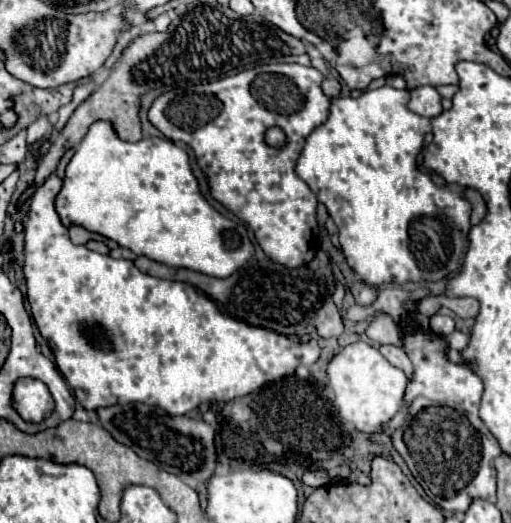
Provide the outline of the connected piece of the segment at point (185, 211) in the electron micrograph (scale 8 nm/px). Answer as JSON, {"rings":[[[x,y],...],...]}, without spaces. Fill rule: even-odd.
{"rings":[[[99,120],[95,122],[87,136],[81,140],[81,144],[77,146],[75,150],[75,156],[71,158],[71,162],[67,164],[65,168],[65,178],[63,178],[63,186],[61,186],[61,192],[57,194],[55,198],[55,208],[57,208],[57,214],[63,222],[65,228],[71,228],[71,226],[81,226],[85,230],[91,230],[91,232],[97,232],[109,240],[115,240],[119,246],[123,248],[129,248],[131,252],[135,252],[137,256],[149,256],[151,260],[157,260],[161,264],[167,264],[167,266],[175,266],[175,268],[193,268],[197,272],[205,272],[209,276],[217,276],[217,278],[227,278],[231,276],[237,268],[241,268],[251,256],[253,256],[253,244],[249,240],[249,234],[247,234],[247,228],[243,224],[235,224],[233,220],[225,218],[223,214],[219,214],[199,192],[199,184],[197,184],[197,178],[193,176],[191,168],[189,168],[189,158],[187,158],[187,152],[179,146],[175,146],[171,140],[165,140],[165,138],[143,138],[139,142],[125,142],[117,136],[115,128],[111,122],[107,120]]]}

